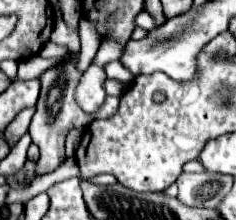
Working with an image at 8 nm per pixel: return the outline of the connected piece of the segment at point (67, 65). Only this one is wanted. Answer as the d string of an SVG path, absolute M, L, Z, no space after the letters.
M71 52L67 60L63 60L61 64L45 70L39 76L41 94L39 94L39 100L37 100L37 112L35 112L31 126L29 126L29 134L31 134L33 142L41 148L41 158L37 162L37 174L53 172L59 164L63 164L67 132L71 128L87 126L93 120L81 110L81 106L75 100L75 88L81 80L81 72L77 70L77 60L79 60L79 52Z

